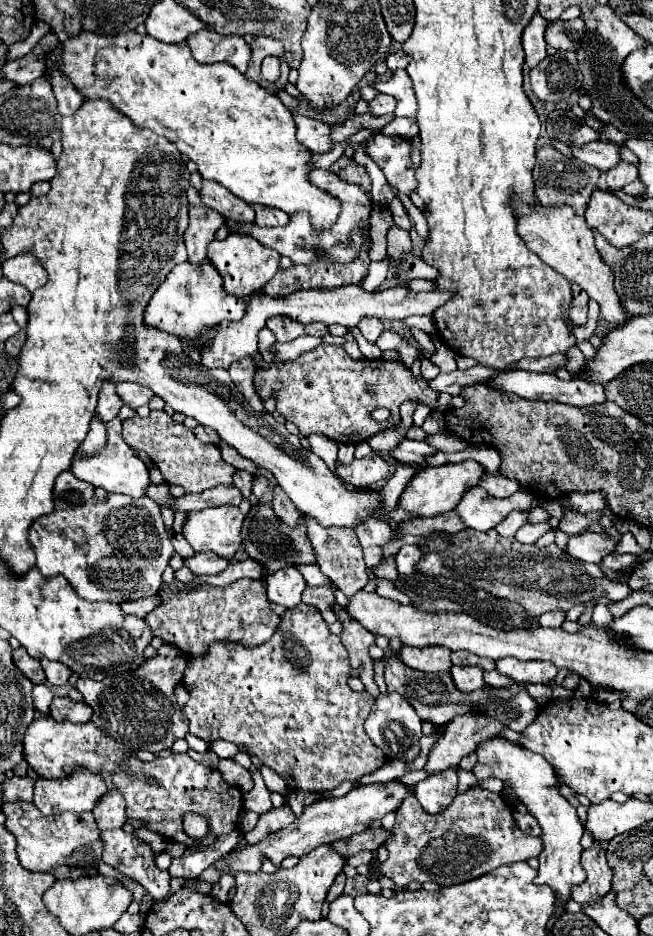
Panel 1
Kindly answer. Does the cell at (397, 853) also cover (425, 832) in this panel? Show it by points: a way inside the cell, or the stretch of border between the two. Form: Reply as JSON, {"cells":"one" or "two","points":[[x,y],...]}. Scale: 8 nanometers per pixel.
{"cells":"one","points":[[409,846]]}

